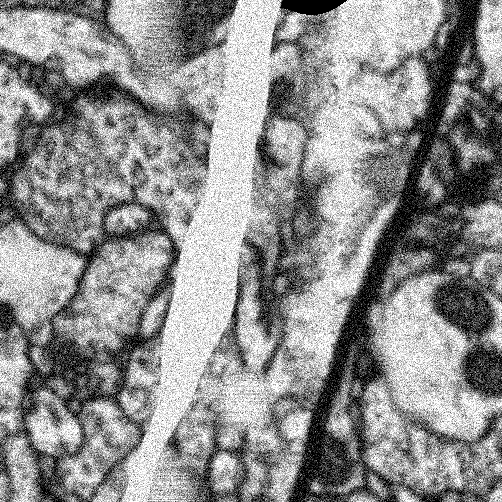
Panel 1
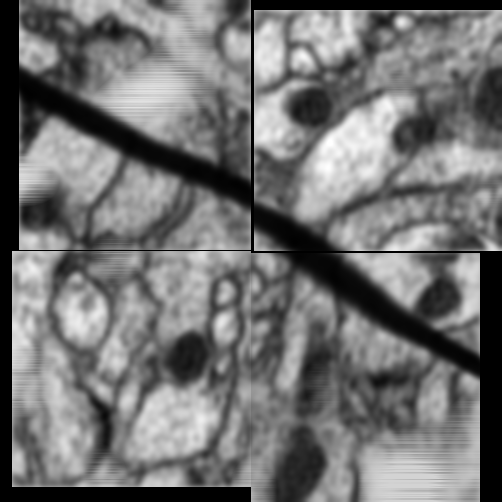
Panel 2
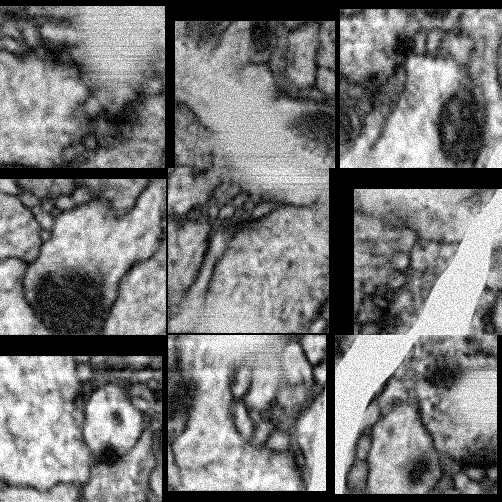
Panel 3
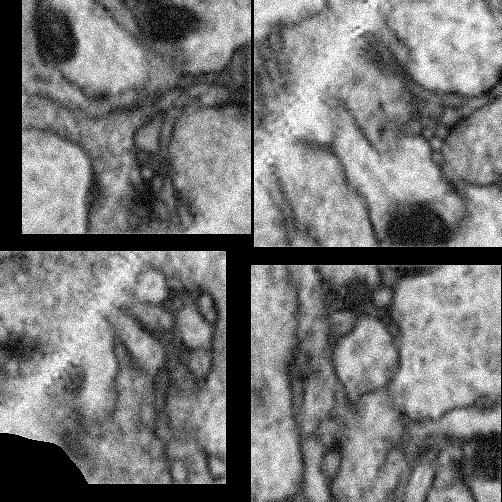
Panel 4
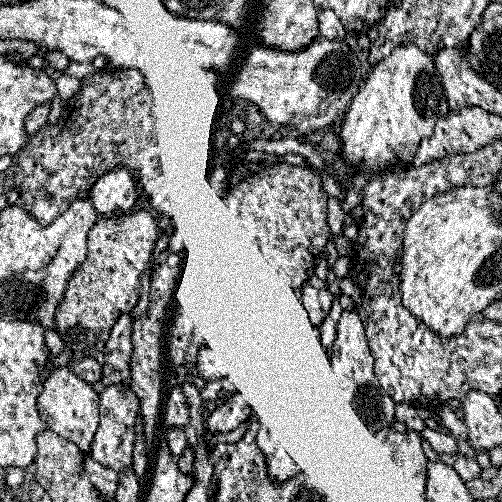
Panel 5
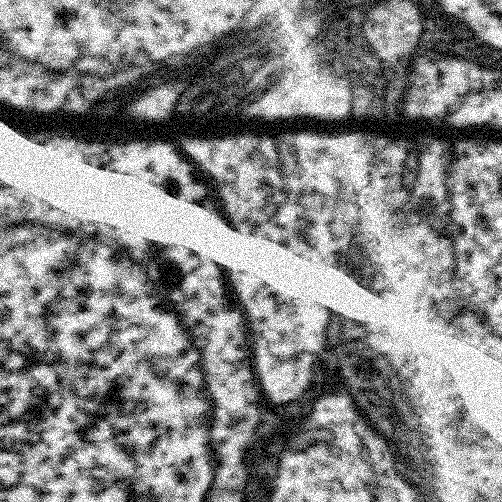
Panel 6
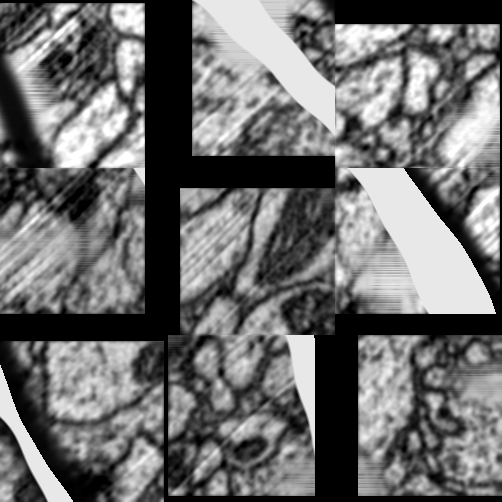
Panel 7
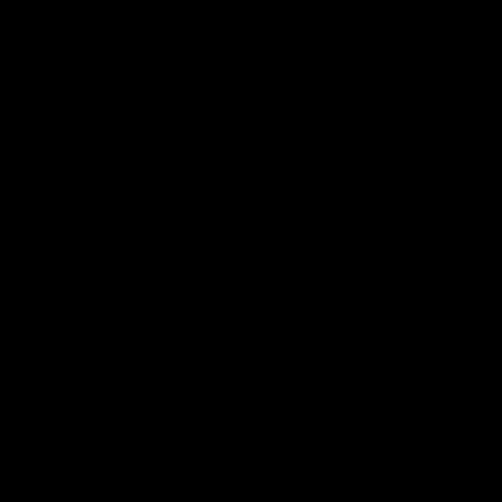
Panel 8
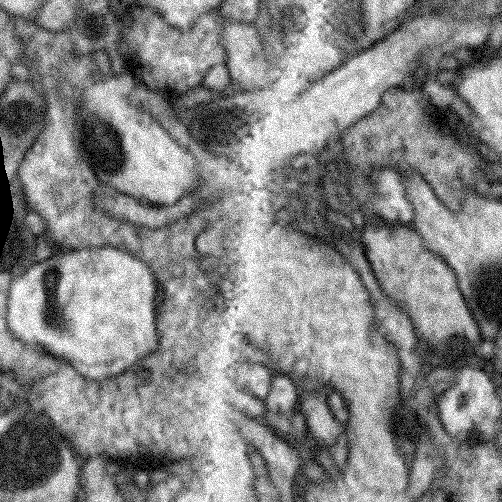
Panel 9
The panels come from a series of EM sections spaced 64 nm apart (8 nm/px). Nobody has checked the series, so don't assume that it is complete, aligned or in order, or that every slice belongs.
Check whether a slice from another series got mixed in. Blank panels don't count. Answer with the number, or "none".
6

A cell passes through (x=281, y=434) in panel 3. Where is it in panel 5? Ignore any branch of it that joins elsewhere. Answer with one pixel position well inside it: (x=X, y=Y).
(x=187, y=459)

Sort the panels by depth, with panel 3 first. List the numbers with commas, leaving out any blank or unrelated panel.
3, 9, 4, 5, 2, 1, 7

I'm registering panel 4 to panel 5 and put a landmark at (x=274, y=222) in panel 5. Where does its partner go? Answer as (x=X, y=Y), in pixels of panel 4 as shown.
(x=226, y=168)

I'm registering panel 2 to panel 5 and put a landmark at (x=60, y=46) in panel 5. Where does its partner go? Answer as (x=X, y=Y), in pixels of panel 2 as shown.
(x=72, y=9)

